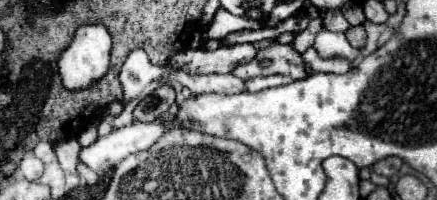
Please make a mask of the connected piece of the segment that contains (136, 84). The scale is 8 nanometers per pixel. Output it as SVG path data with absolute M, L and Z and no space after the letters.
M134 50L126 58L124 66L120 68L120 82L122 82L122 104L128 104L132 98L136 98L152 80L164 76L166 72L172 72L172 68L154 66L148 60L148 54L144 50Z

